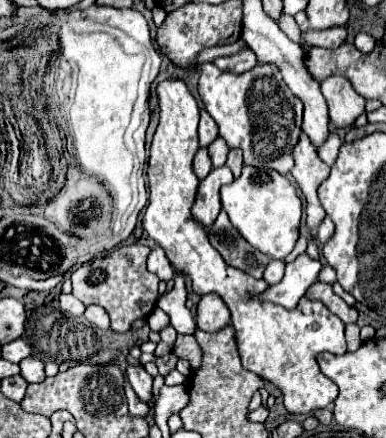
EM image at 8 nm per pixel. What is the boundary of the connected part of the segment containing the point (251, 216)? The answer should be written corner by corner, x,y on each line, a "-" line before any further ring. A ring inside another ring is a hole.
245,165
241,177
221,187
221,205
243,239
273,259
285,259
299,239
301,199
287,177

